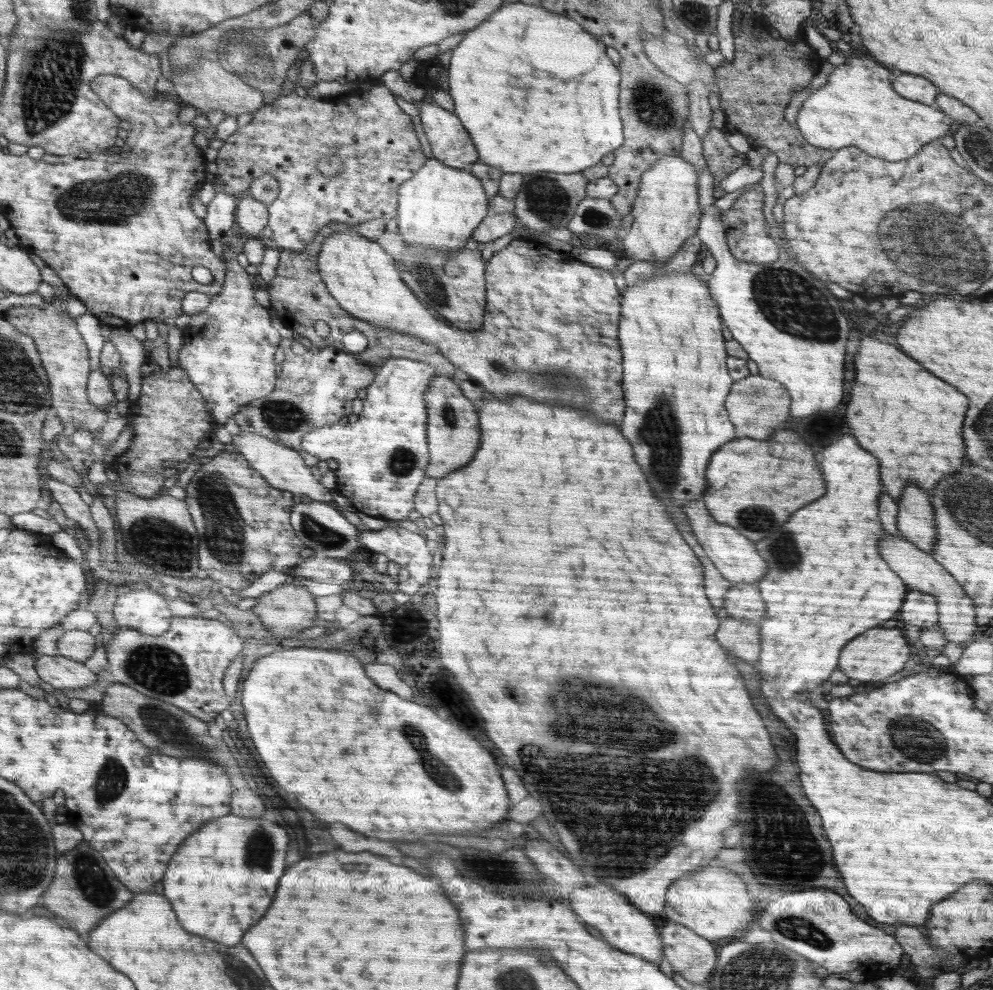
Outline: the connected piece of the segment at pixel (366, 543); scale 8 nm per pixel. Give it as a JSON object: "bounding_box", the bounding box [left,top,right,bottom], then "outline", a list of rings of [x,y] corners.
{"bounding_box":[357,527,434,586],"outline":[[[386,527],[380,531],[359,531],[357,537],[358,542],[366,551],[385,554],[389,560],[396,562],[400,567],[403,565],[408,570],[410,577],[421,586],[434,581],[433,552],[428,549],[427,540],[422,532],[414,533],[402,527]]]}

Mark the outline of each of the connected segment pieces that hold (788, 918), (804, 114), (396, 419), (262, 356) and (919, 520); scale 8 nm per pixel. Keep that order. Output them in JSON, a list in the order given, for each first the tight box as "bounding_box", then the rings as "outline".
[{"bounding_box":[755,890,903,973],"outline":[[[830,890],[786,891],[764,903],[755,921],[772,934],[772,940],[790,950],[796,958],[804,957],[823,966],[828,973],[852,972],[864,964],[890,964],[893,973],[900,971],[903,948],[892,935],[870,925],[852,913],[850,905]]]},{"bounding_box":[795,58,952,162],"outline":[[[848,58],[847,62],[848,64],[835,68],[828,82],[819,90],[812,92],[798,111],[795,125],[812,146],[831,149],[834,152],[847,146],[855,146],[872,156],[880,156],[884,160],[896,162],[896,160],[906,160],[908,156],[916,156],[925,144],[934,140],[940,141],[942,136],[949,134],[952,119],[945,112],[915,100],[908,100],[892,90],[890,80],[894,76],[890,78],[890,74],[894,74],[894,71],[890,72],[868,58]]]},{"bounding_box":[303,358,437,520],"outline":[[[389,358],[378,366],[375,382],[367,388],[366,399],[358,420],[349,423],[339,421],[336,424],[316,428],[303,438],[306,453],[320,460],[333,458],[338,462],[336,490],[342,493],[358,512],[387,520],[405,520],[415,506],[415,496],[422,486],[428,466],[429,448],[427,439],[427,408],[424,393],[431,386],[431,380],[437,374],[436,369],[423,361],[411,358]]]},{"bounding_box":[178,243,281,428],"outline":[[[225,243],[223,250],[228,267],[223,290],[211,297],[206,310],[191,315],[192,321],[183,330],[184,339],[178,351],[178,366],[203,392],[220,428],[224,428],[242,407],[274,390],[274,380],[277,379],[274,354],[281,340],[266,307],[254,302],[254,288],[248,282],[249,274],[244,272],[237,254]]]},{"bounding_box":[897,486,937,555],"outline":[[[908,486],[897,505],[899,535],[930,555],[936,545],[937,534],[930,496],[916,486]]]}]

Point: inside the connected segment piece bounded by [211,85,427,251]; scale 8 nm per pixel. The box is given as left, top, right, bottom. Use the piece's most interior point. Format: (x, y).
(288, 136)

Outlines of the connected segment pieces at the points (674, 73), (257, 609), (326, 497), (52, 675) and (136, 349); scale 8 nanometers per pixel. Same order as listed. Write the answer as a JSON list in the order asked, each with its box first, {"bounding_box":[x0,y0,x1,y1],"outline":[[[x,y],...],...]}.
[{"bounding_box":[643,30,715,86],"outline":[[[667,30],[662,35],[644,32],[643,48],[652,64],[679,84],[688,86],[701,80],[706,86],[714,85],[715,69],[694,58],[684,37]]]},{"bounding_box":[250,581,315,638],"outline":[[[298,581],[287,582],[284,586],[259,596],[256,606],[250,611],[258,614],[268,630],[290,638],[305,628],[314,626],[315,598]]]},{"bounding_box":[232,432,334,503],"outline":[[[241,432],[240,435],[233,437],[232,444],[236,447],[236,452],[240,453],[249,462],[251,468],[268,481],[268,484],[288,492],[295,492],[303,499],[334,503],[334,493],[321,485],[320,481],[312,475],[312,468],[296,449],[288,448],[279,441],[272,441],[270,437],[258,432]]]},{"bounding_box":[35,654,97,689],"outline":[[[58,654],[37,657],[35,669],[40,679],[56,689],[84,688],[97,682],[97,675],[84,663]]]},{"bounding_box":[110,330,148,403],"outline":[[[115,330],[110,337],[110,343],[116,347],[121,356],[120,368],[125,372],[129,382],[129,398],[134,403],[142,391],[143,378],[140,374],[142,364],[148,359],[147,346],[143,346],[140,341],[130,335],[129,330]]]}]

